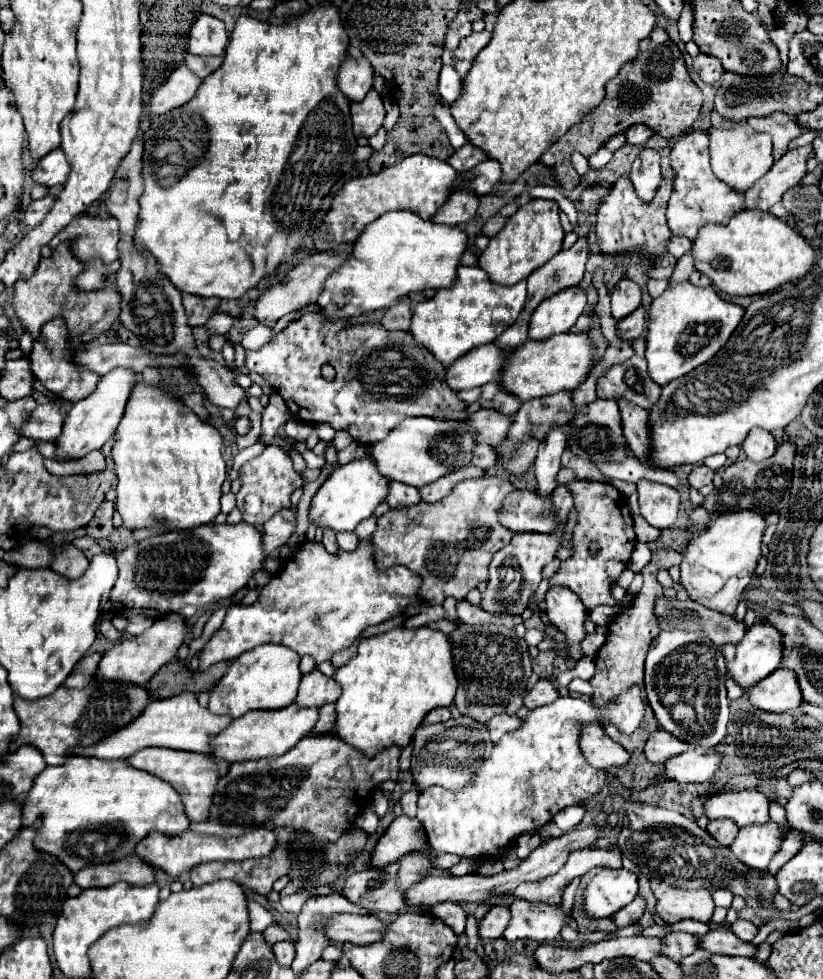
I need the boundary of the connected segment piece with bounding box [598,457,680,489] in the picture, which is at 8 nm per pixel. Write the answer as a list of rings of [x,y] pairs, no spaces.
[[[628,457],[624,463],[598,463],[598,467],[610,479],[624,479],[624,481],[632,481],[632,483],[636,483],[638,479],[650,479],[650,481],[660,481],[660,483],[672,485],[674,489],[678,489],[680,485],[680,479],[676,477],[676,473],[666,471],[666,469],[656,471],[654,467],[640,463],[636,457]]]

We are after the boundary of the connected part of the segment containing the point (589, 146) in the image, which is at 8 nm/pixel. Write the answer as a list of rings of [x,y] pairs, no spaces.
[[[656,27],[652,31],[650,47],[644,53],[638,53],[638,57],[630,63],[626,63],[616,79],[608,81],[606,85],[606,99],[592,109],[578,125],[570,127],[566,135],[562,135],[544,155],[540,161],[544,165],[550,165],[556,169],[556,179],[564,189],[572,189],[578,185],[578,175],[574,173],[574,167],[570,165],[572,151],[580,151],[584,157],[590,157],[600,149],[604,139],[608,135],[616,135],[626,131],[630,125],[644,123],[648,125],[656,135],[672,139],[684,135],[694,121],[700,115],[702,107],[702,93],[694,85],[694,81],[688,75],[684,55],[678,49],[678,45],[670,39],[668,31],[662,27]]]

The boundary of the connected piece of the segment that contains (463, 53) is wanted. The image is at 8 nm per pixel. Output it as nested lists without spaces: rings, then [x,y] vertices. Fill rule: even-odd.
[[[484,29],[484,31],[480,31],[480,33],[472,31],[468,37],[464,37],[464,39],[460,41],[458,49],[454,51],[454,59],[456,59],[454,69],[458,71],[460,77],[464,77],[464,75],[470,71],[476,55],[488,45],[490,37],[492,37],[492,33]]]

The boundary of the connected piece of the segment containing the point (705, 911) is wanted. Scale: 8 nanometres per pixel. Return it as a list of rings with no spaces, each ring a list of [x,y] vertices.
[[[650,879],[652,893],[658,899],[656,913],[662,917],[664,923],[678,923],[682,919],[696,919],[708,923],[712,919],[714,901],[708,889],[676,889],[664,883],[662,879]]]

